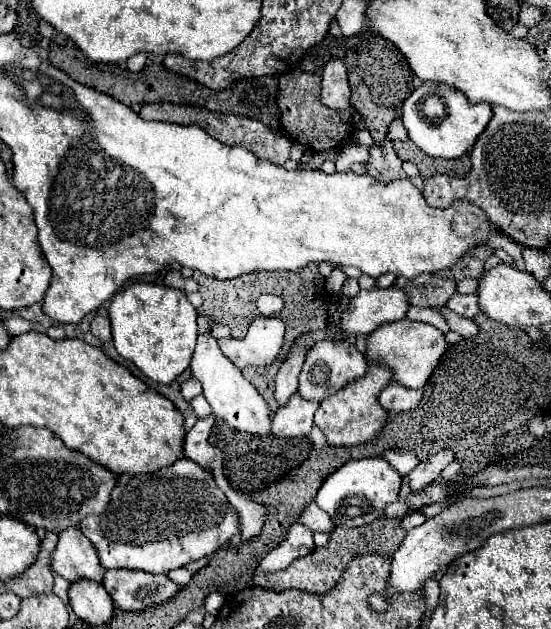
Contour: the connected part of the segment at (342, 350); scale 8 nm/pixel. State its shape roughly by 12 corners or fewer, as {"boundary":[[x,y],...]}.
{"boundary":[[348,341],[306,355],[298,393],[321,403],[368,369]]}

